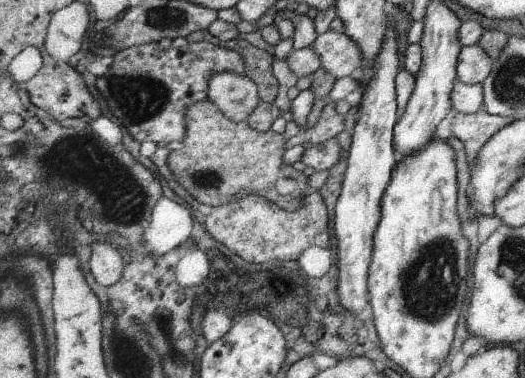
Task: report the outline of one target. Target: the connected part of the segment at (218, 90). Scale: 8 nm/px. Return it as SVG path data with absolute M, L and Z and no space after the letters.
M229 71L214 74L208 84L209 102L213 103L231 121L247 121L261 102L258 86L250 77Z

